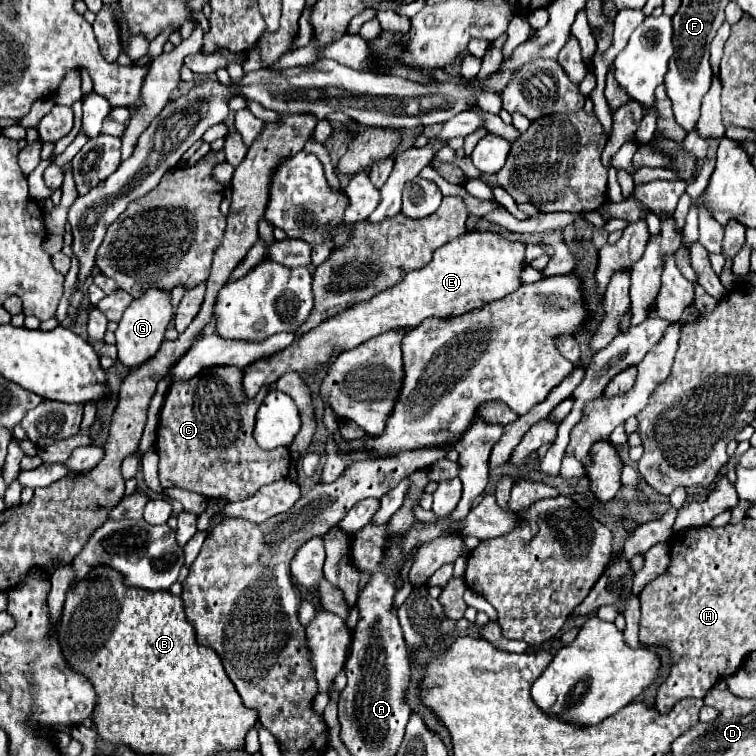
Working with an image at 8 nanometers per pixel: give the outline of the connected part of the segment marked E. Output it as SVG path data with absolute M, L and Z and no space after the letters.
M467 232L437 248L433 260L425 268L409 272L403 282L379 292L367 302L359 302L323 320L317 328L295 338L291 346L279 350L279 354L255 360L243 372L243 392L253 398L257 396L261 386L275 384L287 372L305 372L309 376L315 376L331 362L335 354L351 350L383 332L411 330L425 318L455 318L493 300L499 300L519 288L523 254L525 244L521 242L503 240L491 232Z

